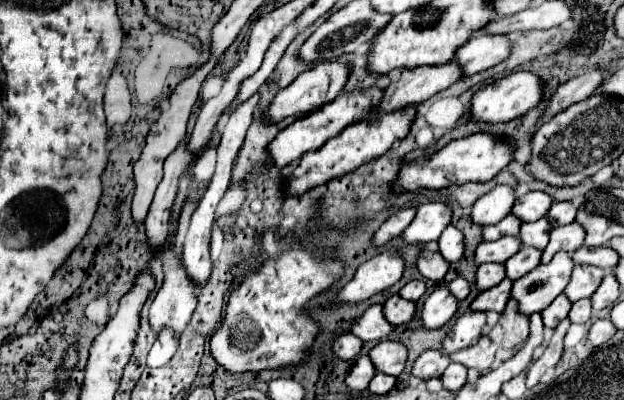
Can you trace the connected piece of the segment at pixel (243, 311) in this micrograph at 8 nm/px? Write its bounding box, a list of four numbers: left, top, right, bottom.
[209,245,343,373]

